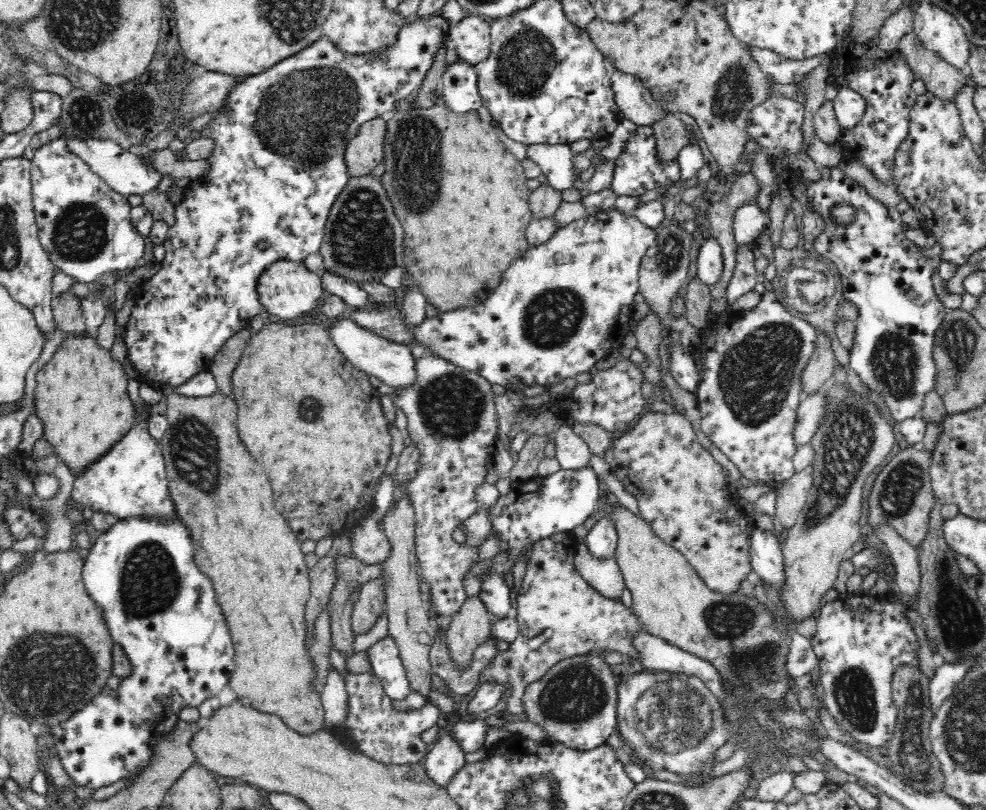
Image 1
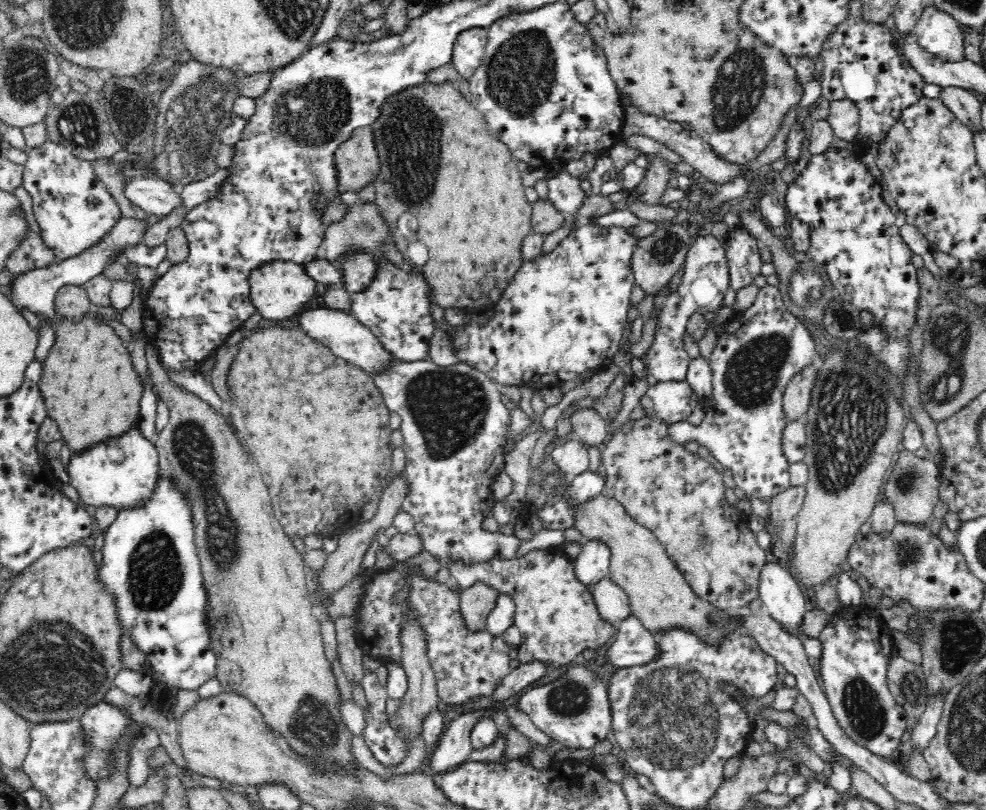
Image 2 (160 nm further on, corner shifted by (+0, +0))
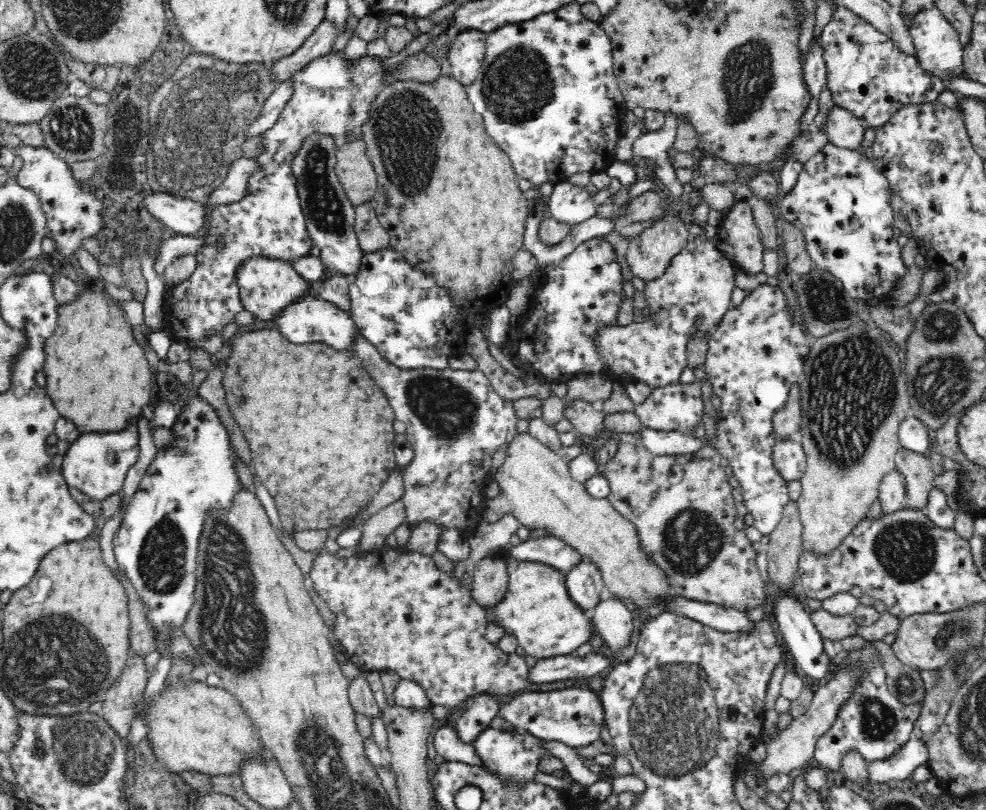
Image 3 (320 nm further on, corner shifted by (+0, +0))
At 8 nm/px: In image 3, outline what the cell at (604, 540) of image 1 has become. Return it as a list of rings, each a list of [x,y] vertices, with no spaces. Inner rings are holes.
[[[584,558],[567,574],[567,588],[584,612],[594,608],[605,596],[603,575],[594,560]]]

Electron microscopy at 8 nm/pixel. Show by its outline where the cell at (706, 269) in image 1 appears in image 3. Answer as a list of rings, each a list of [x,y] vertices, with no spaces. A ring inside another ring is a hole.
[[[696,237],[692,238],[686,246],[680,251],[680,254],[677,254],[675,258],[672,258],[670,265],[667,270],[656,280],[652,282],[646,282],[644,288],[644,297],[648,305],[642,309],[640,313],[644,315],[643,323],[639,325],[626,325],[626,326],[610,326],[610,328],[604,328],[600,330],[600,335],[598,338],[598,350],[603,355],[603,360],[605,360],[605,367],[603,369],[603,374],[609,377],[609,372],[614,371],[624,383],[628,384],[630,381],[634,380],[644,380],[652,388],[666,386],[672,383],[678,383],[680,376],[683,373],[683,370],[689,366],[689,361],[687,360],[687,340],[690,335],[703,335],[704,333],[711,334],[713,331],[712,328],[716,327],[716,324],[720,322],[720,319],[723,317],[723,314],[730,309],[732,302],[730,300],[732,291],[735,289],[735,278],[736,272],[733,266],[733,263],[729,258],[722,252],[717,246],[716,240],[714,237]]]

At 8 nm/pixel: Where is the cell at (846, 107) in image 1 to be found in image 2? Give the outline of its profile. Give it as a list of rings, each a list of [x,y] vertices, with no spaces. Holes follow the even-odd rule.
[[[848,98],[830,101],[830,114],[827,120],[834,130],[836,139],[856,142],[859,117],[859,107],[854,101]]]

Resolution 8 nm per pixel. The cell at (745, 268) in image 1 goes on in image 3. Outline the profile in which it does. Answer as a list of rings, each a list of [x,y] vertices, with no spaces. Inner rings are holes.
[[[746,200],[736,202],[712,235],[737,272],[750,276],[763,271],[765,248]]]

